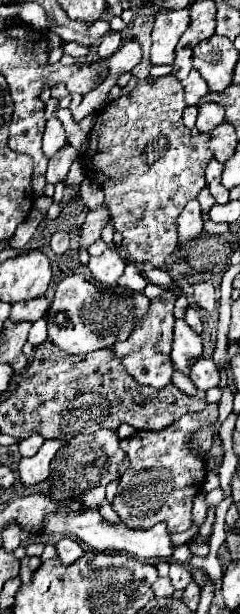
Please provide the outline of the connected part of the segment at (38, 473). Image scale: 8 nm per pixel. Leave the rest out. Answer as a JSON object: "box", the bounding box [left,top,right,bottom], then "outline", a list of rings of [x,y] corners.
{"box":[19,439,65,485],"outline":[[[49,439],[43,443],[43,447],[37,451],[37,455],[33,455],[29,459],[21,459],[19,481],[23,485],[37,485],[37,483],[45,481],[49,475],[49,463],[63,445],[65,445],[63,439]]]}

